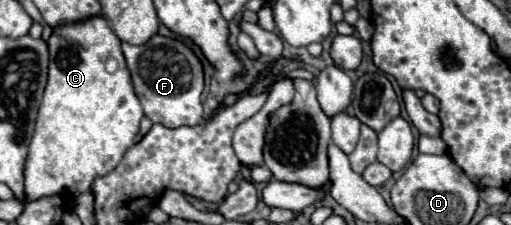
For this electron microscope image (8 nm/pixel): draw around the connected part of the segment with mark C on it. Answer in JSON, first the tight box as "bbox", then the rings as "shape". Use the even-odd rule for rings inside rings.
{"bbox":[25,16,143,200],"shape":[[[91,16],[79,22],[67,22],[53,28],[49,44],[49,82],[43,92],[43,102],[37,116],[37,128],[29,146],[25,166],[25,194],[27,200],[41,196],[71,194],[79,196],[91,190],[93,178],[109,174],[123,158],[125,150],[135,142],[143,106],[133,92],[129,68],[121,52],[121,40],[109,28],[103,16]]]}

